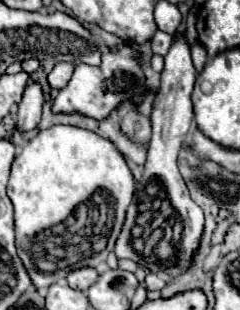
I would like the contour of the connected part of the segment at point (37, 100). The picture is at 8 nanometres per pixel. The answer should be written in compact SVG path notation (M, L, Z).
M29 83L23 99L19 103L19 113L17 113L17 129L19 131L31 131L39 125L41 121L41 107L43 107L43 93L37 83Z

